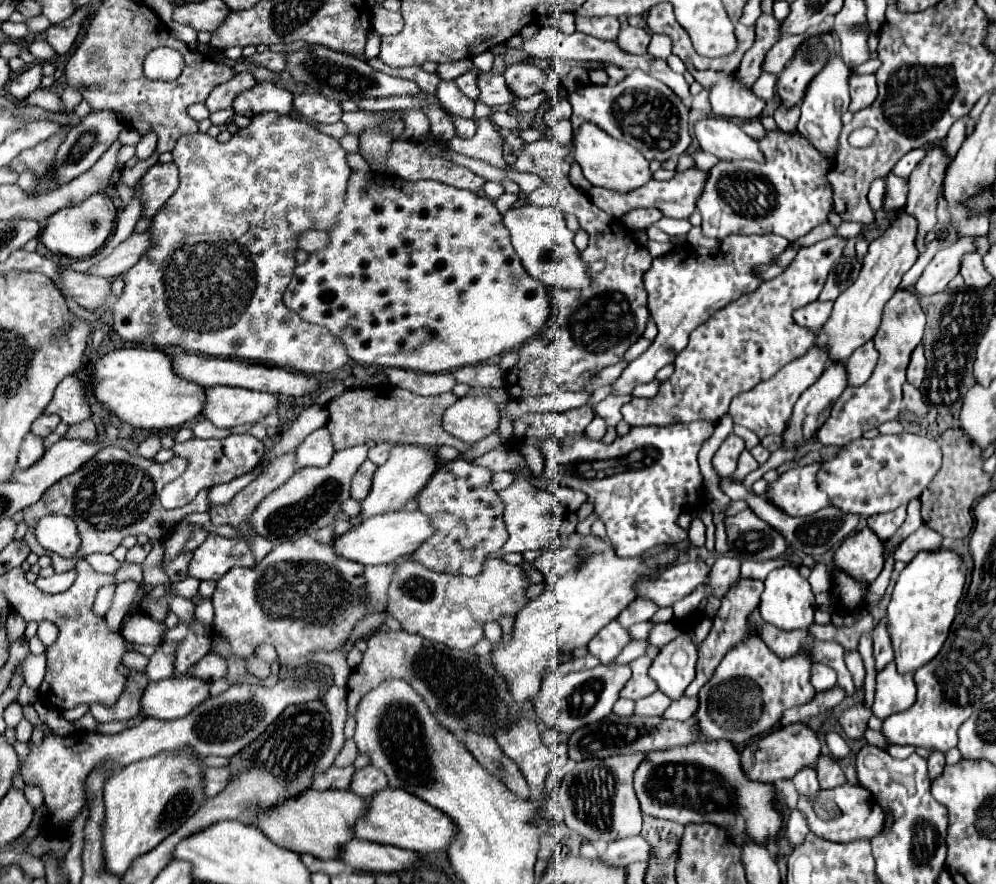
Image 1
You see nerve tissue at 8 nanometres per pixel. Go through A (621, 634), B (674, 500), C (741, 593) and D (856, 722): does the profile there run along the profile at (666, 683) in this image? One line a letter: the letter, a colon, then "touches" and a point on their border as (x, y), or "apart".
A: apart
B: apart
C: touches (694, 671)
D: apart

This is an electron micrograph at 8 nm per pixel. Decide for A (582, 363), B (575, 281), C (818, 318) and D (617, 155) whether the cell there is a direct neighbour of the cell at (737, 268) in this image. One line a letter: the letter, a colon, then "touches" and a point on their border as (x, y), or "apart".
A: touches (645, 289)
B: apart
C: apart
D: apart

